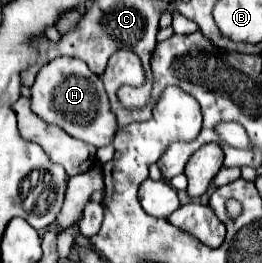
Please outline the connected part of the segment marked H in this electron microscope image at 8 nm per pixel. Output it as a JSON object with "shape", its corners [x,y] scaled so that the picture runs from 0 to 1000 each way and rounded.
{"shape":[[[225,217],[164,247],[134,293],[134,316],[118,323],[118,414],[172,468],[218,475],[271,521],[363,559],[416,551],[447,498],[447,452],[424,422],[393,308],[378,285],[347,278],[332,240],[309,224]]]}

